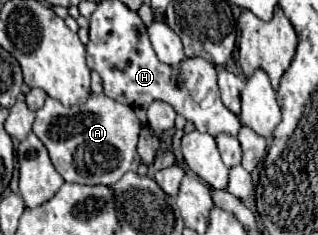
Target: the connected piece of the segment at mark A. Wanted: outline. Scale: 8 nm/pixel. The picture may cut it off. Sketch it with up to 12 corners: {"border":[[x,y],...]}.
{"border":[[104,93],[46,99],[32,131],[68,183],[136,171],[142,123]]}

